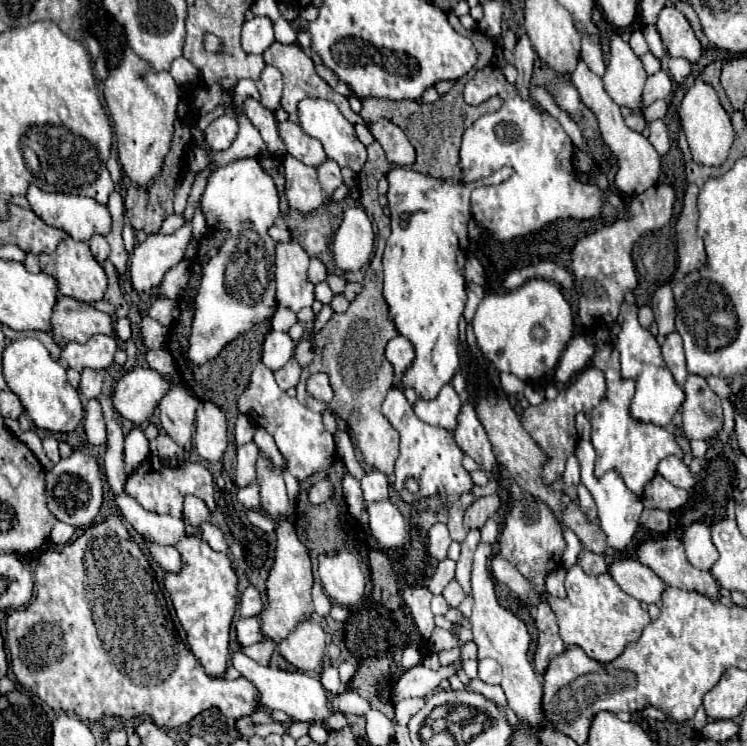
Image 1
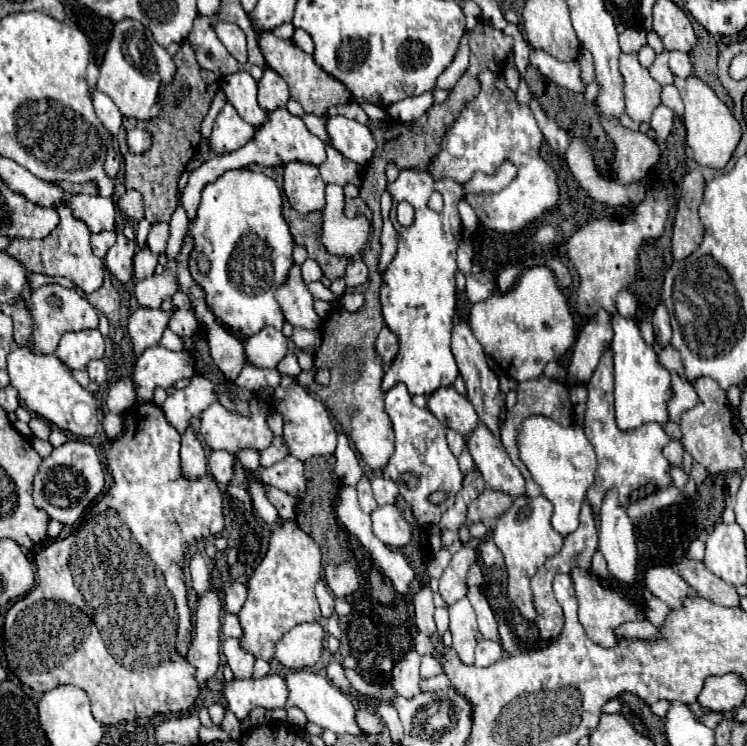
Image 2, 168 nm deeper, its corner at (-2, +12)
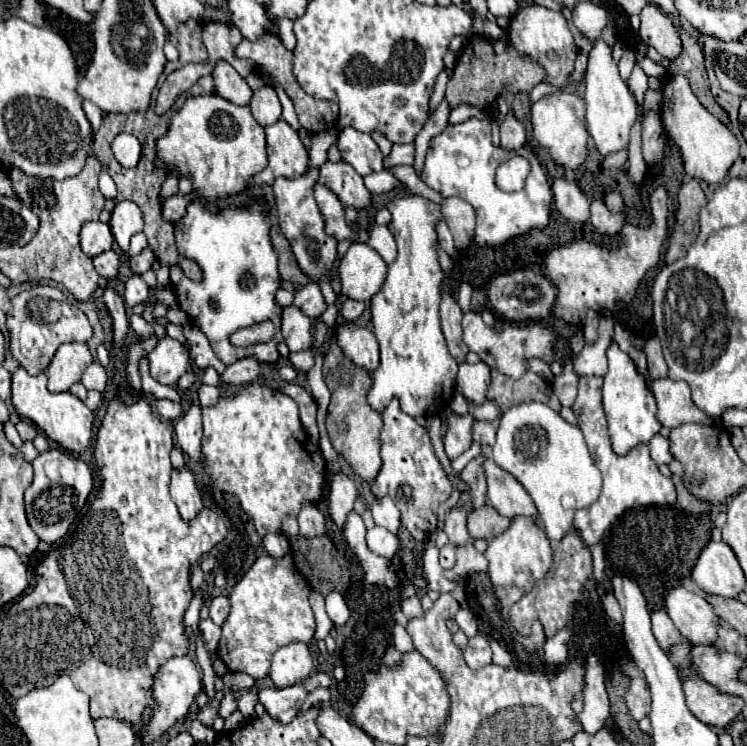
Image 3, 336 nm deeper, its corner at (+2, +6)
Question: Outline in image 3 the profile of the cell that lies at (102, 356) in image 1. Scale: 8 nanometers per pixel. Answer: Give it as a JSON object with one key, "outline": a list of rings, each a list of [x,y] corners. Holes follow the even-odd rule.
{"outline":[[[76,342],[62,344],[46,372],[48,390],[54,394],[70,390],[72,384],[80,382],[86,366],[92,362],[94,358],[86,344],[76,344]]]}

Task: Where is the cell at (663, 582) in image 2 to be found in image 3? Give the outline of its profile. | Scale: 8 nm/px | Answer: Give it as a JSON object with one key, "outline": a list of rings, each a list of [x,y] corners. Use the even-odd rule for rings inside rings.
{"outline":[[[678,586],[666,594],[664,606],[668,610],[668,616],[674,620],[676,628],[690,642],[712,644],[716,640],[720,618],[702,594]]]}

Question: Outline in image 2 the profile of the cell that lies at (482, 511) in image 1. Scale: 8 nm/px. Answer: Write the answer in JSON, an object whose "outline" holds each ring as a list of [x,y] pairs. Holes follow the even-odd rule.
{"outline":[[[486,488],[470,506],[468,506],[468,520],[470,522],[490,522],[498,516],[502,516],[512,504],[510,496],[504,496],[504,492],[492,492],[492,488]]]}

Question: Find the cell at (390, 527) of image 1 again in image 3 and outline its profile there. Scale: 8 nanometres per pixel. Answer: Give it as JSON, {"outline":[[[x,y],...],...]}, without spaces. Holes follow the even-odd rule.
{"outline":[[[374,526],[372,530],[368,530],[366,544],[376,556],[382,556],[382,558],[388,558],[388,560],[392,560],[392,556],[398,550],[398,538],[392,532],[388,532],[386,528],[380,528],[380,526]]]}

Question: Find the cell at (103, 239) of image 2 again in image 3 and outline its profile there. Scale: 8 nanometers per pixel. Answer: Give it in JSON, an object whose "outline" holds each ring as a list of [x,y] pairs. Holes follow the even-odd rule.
{"outline":[[[108,250],[108,252],[102,252],[100,256],[96,256],[94,258],[94,268],[100,274],[100,278],[104,278],[106,282],[116,280],[118,268],[120,268],[120,256],[118,256],[118,252]]]}

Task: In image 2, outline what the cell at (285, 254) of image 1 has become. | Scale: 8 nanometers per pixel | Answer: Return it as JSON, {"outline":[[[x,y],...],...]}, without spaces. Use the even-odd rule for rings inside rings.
{"outline":[[[292,264],[290,270],[288,270],[288,276],[286,276],[286,282],[280,284],[276,288],[276,300],[284,312],[284,318],[292,324],[292,326],[300,326],[300,328],[312,328],[312,330],[318,330],[320,328],[320,318],[318,314],[314,312],[312,308],[312,294],[308,292],[308,284],[302,280],[300,276],[300,264]]]}

